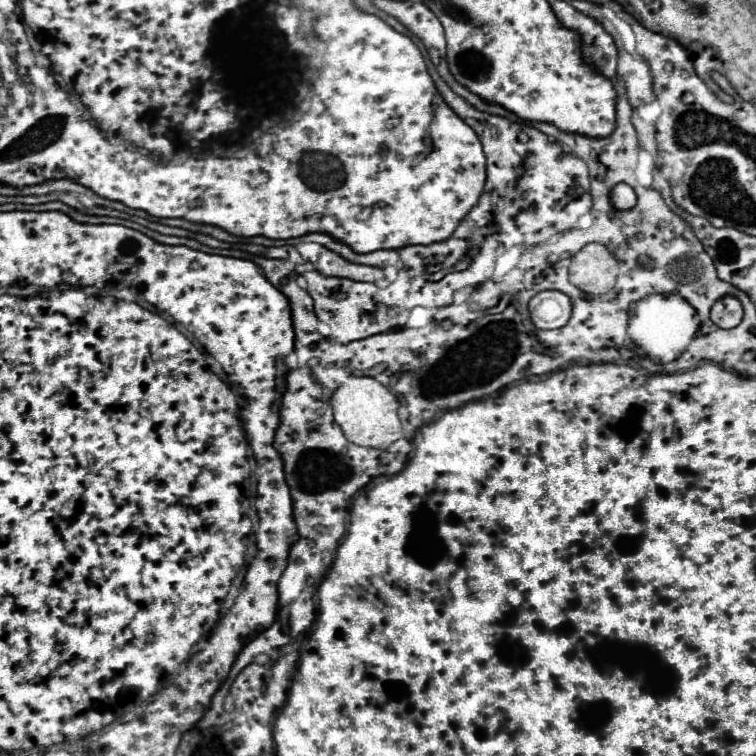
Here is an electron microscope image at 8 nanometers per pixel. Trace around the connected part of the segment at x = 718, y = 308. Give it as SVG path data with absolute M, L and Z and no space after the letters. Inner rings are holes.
M726 296L712 306L710 318L720 328L734 328L742 322L742 306L736 298Z

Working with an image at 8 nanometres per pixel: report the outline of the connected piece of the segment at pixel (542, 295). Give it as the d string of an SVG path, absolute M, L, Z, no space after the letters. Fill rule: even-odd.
M556 290L538 292L530 304L530 318L536 328L562 328L570 320L572 304L570 298Z

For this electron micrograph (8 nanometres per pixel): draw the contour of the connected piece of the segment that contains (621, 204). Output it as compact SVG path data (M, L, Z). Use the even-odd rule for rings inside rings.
M616 184L610 192L610 204L620 212L632 210L636 206L636 192L628 184Z

